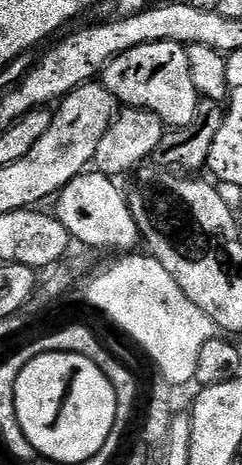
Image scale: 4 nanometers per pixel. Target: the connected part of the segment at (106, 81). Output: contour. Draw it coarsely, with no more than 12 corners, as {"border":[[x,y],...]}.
{"border":[[146,43],[114,58],[99,84],[121,106],[172,129],[197,117],[187,48]]}

